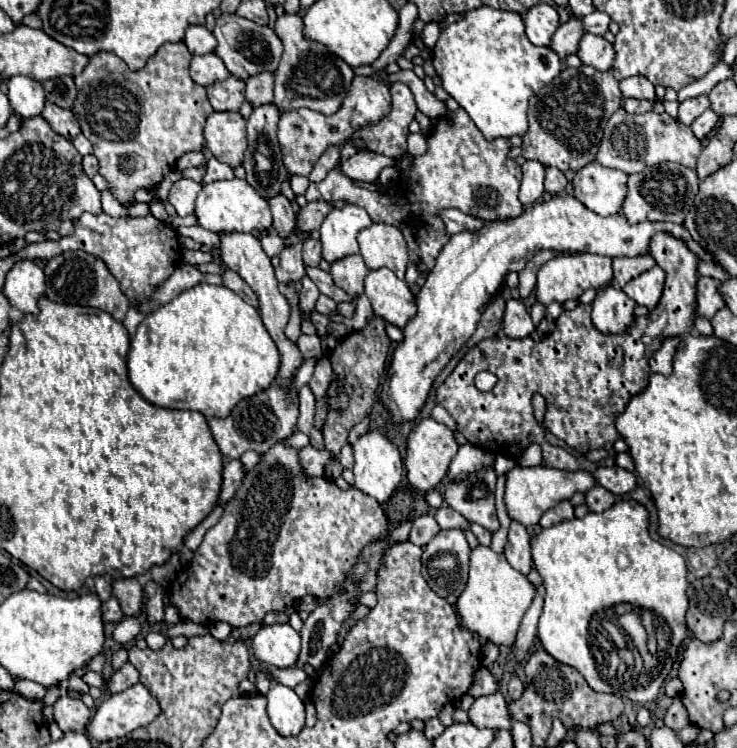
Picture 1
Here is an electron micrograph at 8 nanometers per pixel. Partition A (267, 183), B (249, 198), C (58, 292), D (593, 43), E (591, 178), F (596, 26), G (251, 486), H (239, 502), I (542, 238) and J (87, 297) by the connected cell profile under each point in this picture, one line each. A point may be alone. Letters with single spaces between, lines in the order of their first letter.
A
B
C J
D
E
F
G H
I

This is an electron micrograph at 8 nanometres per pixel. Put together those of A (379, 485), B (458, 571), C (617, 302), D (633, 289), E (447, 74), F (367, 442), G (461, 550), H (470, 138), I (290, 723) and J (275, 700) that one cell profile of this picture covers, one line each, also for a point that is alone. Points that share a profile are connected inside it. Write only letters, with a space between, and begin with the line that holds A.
A F
B G
C
D
E
H
I J

